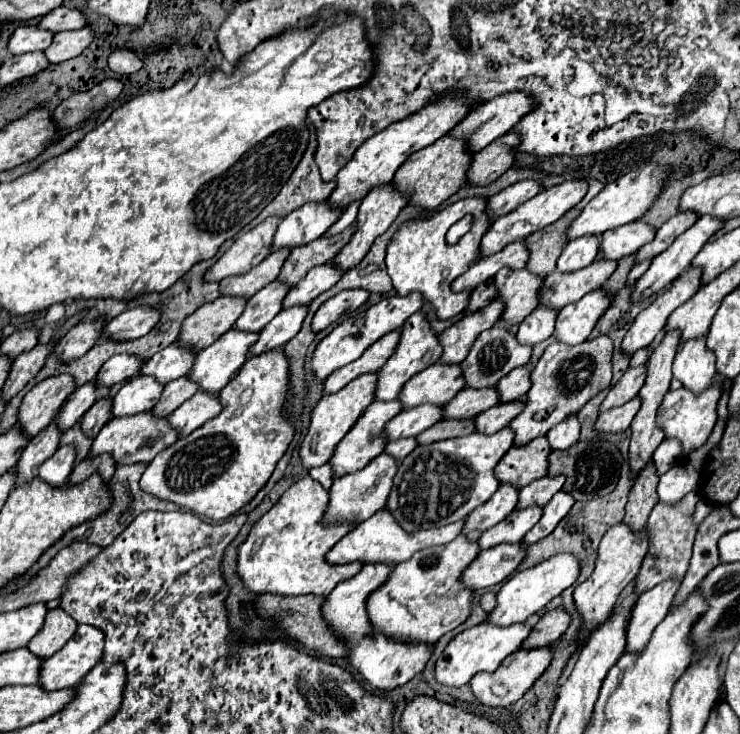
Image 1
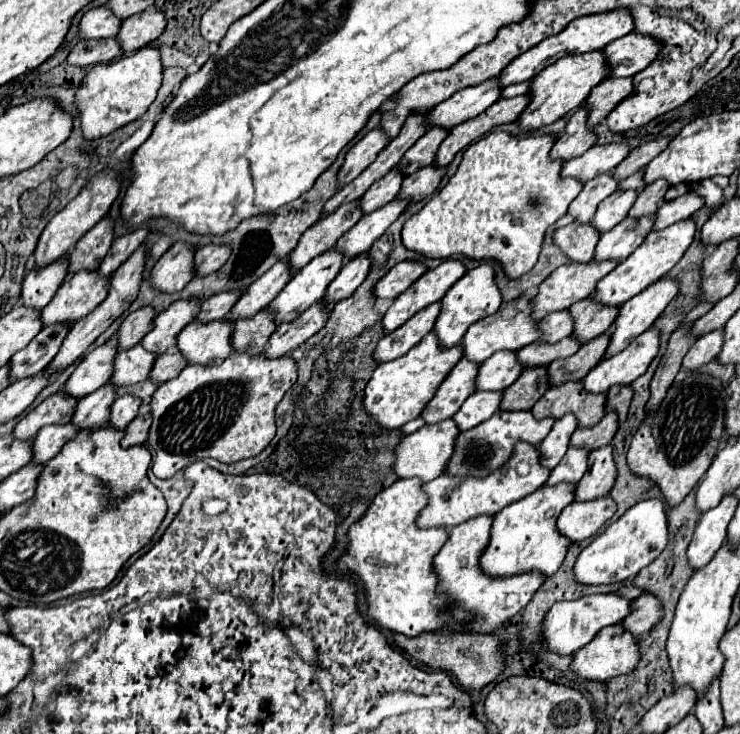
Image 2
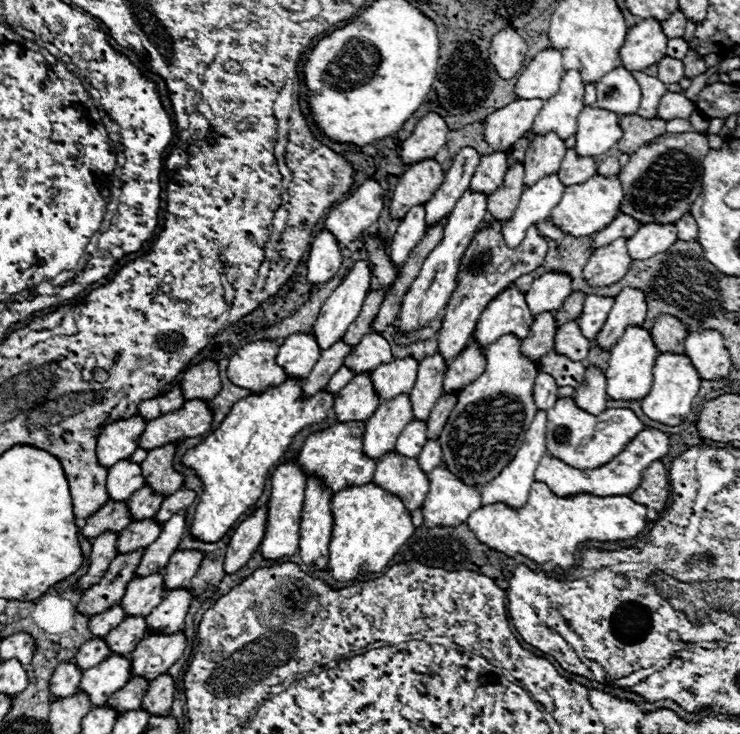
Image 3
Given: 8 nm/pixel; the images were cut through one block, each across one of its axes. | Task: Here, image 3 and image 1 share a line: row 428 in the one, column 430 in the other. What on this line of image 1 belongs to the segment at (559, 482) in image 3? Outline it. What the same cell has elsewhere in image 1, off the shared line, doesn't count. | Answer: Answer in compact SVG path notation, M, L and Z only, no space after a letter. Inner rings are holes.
M366 564L354 578L348 578L346 582L340 582L330 596L326 596L326 602L322 606L322 614L326 616L330 628L344 638L348 650L350 650L350 664L360 672L364 682L368 682L376 690L392 690L408 680L412 680L416 674L420 674L426 666L426 662L432 656L432 646L430 644L414 644L410 646L408 642L388 638L380 632L372 630L370 616L366 610L366 600L372 592L376 592L386 580L388 574L392 572L394 564Z

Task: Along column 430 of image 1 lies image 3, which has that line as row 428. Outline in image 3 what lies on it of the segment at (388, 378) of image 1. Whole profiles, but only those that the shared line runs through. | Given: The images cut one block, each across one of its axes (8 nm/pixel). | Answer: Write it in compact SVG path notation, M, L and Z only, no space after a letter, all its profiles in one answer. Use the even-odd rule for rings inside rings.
M344 422L344 424L332 424L328 430L312 434L306 438L300 456L298 466L306 474L306 478L316 476L322 484L326 484L332 494L338 494L340 490L348 486L362 486L372 482L376 460L368 460L362 452L362 436L364 436L364 422Z

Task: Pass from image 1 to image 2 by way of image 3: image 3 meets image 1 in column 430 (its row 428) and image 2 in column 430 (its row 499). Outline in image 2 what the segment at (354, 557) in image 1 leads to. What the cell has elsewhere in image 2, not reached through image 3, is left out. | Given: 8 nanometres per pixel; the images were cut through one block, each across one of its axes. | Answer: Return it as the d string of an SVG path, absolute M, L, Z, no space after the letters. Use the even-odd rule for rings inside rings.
M518 444L510 462L506 462L506 466L502 466L500 470L496 470L494 474L490 474L486 478L466 478L466 482L460 482L460 486L458 486L456 478L442 474L442 476L434 478L432 482L424 484L422 492L428 496L428 504L418 514L416 526L420 526L420 528L432 528L432 526L452 528L470 518L482 516L482 514L494 516L504 506L518 502L520 498L536 492L540 486L544 486L544 480L548 478L548 474L550 474L550 470L542 468L538 462L536 446Z

